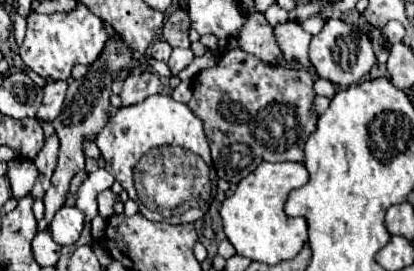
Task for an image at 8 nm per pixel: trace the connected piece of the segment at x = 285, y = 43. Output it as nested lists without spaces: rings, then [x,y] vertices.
[[[288,21],[280,27],[274,27],[274,37],[284,61],[298,61],[304,67],[312,69],[312,63],[308,59],[308,45],[312,35],[306,33],[296,21]]]

